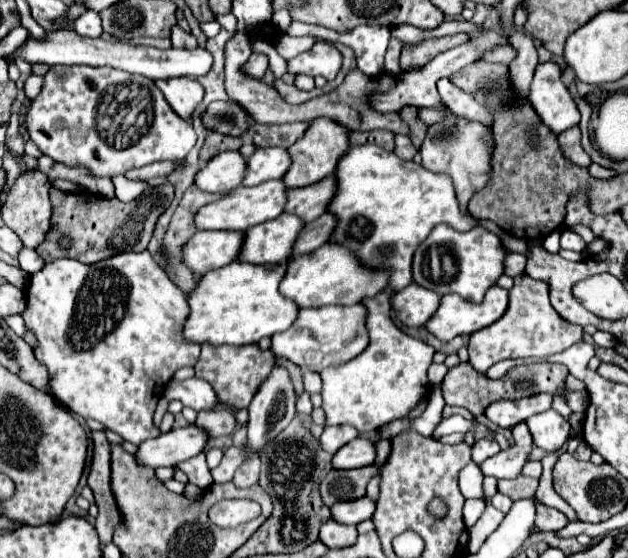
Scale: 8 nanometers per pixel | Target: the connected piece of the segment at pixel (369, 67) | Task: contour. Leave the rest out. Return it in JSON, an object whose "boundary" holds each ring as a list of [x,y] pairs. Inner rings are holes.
{"boundary":[[[291,22],[287,28],[289,36],[305,36],[315,34],[315,37],[327,42],[343,42],[349,48],[353,48],[357,56],[357,68],[367,76],[377,76],[383,72],[383,56],[391,38],[391,30],[385,26],[357,26],[351,32],[337,34],[327,28],[309,26],[301,22]]]}

